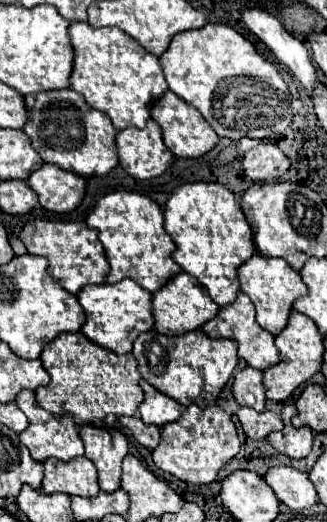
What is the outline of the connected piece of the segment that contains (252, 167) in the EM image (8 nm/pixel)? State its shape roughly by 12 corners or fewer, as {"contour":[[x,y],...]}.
{"contour":[[260,143],[244,155],[252,181],[278,181],[290,159],[274,143]]}

